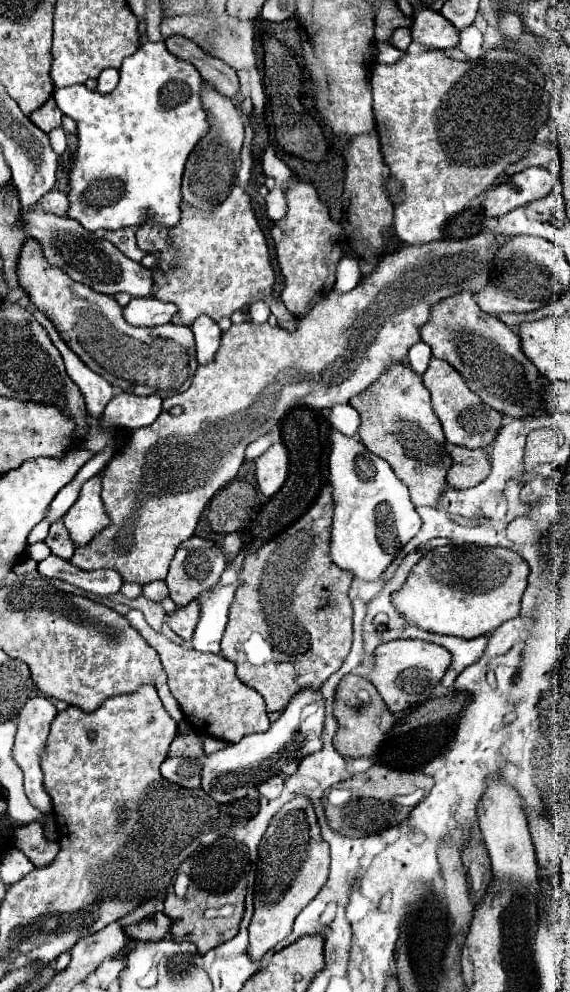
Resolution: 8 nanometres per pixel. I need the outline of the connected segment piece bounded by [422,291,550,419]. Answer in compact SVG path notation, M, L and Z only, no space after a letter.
M466 291L448 297L444 301L440 301L436 307L432 307L432 319L430 323L426 323L422 327L422 341L428 343L432 347L432 355L438 359L446 359L456 371L460 371L460 375L464 377L464 381L468 383L468 387L492 409L496 409L498 413L504 413L508 417L514 419L524 419L524 417L532 417L532 415L550 415L550 411L546 409L546 379L540 379L538 369L530 363L530 359L522 353L520 347L520 337L510 331L500 319L486 315L474 301L474 297Z

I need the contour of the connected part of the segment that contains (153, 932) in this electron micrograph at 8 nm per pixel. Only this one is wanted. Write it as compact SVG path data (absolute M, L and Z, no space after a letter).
M158 913L154 917L144 919L138 925L126 927L126 931L136 941L162 941L166 939L166 935L170 935L170 925L172 925L172 919L166 917L164 913Z

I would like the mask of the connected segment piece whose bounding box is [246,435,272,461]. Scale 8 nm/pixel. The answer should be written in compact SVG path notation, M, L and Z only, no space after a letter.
M264 435L264 437L256 439L254 443L248 445L248 449L246 449L246 459L250 459L250 461L258 459L270 445L272 445L272 437L270 437L270 435Z

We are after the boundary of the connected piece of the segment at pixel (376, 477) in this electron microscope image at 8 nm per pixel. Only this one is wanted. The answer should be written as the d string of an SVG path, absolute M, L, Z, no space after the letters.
M336 429L330 431L330 443L330 485L334 489L332 561L358 579L378 581L398 551L420 531L422 519L410 501L408 487L394 475L386 461Z

